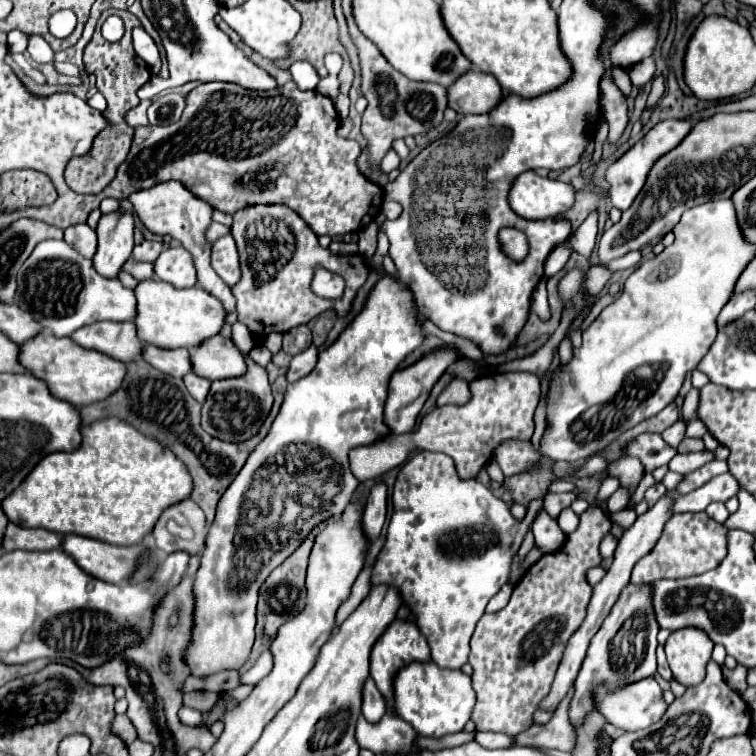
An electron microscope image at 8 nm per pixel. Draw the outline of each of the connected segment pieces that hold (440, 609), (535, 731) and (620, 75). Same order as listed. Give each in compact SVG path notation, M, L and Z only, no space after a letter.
M420 451L410 461L406 461L396 477L394 485L394 515L388 527L386 543L372 569L372 585L386 583L400 589L404 603L410 605L416 615L416 625L428 639L432 649L432 659L440 667L460 669L468 661L470 637L484 615L488 601L500 591L508 581L510 561L524 541L526 529L532 527L536 511L542 509L542 499L534 499L522 521L516 521L510 513L508 503L496 499L488 487L476 479L460 479L454 461L444 453L424 453Z
M574 685L570 687L570 693L566 693L564 701L560 701L558 709L554 711L554 717L546 725L532 725L526 729L526 733L516 735L518 745L534 745L534 747L548 747L548 749L560 749L560 751L572 751L576 745L574 729L568 719L568 707L574 695Z
M611 66L611 70L615 84L626 97L629 97L632 89L629 73L616 66Z

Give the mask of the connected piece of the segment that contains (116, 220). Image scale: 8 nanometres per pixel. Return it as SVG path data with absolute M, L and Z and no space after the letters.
M112 211L100 217L98 251L94 255L94 269L104 277L116 277L134 247L134 215Z

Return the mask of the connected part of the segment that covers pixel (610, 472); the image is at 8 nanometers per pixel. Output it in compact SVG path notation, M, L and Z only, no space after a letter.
M624 457L624 459L618 459L618 461L612 461L606 469L606 475L608 477L616 477L620 481L620 487L628 489L630 493L630 501L628 501L628 509L634 507L634 489L638 487L642 475L644 475L644 467L642 463L636 459L636 457Z

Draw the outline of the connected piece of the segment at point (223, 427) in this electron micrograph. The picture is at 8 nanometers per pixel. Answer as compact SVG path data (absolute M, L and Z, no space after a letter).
M246 353L244 361L246 361L246 373L232 379L212 381L210 393L202 405L202 429L216 439L246 441L258 431L258 427L262 425L264 417L272 407L272 391L266 369L256 365Z

